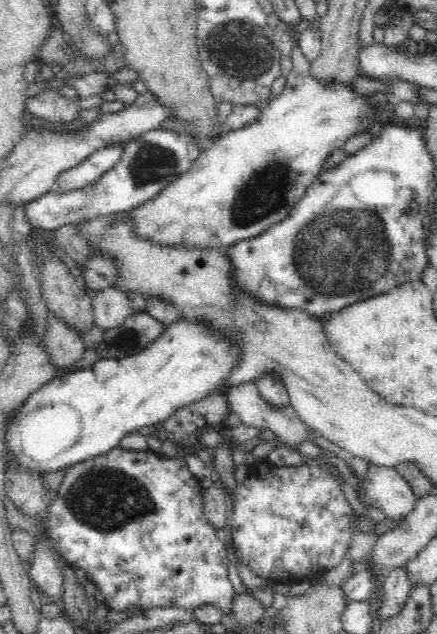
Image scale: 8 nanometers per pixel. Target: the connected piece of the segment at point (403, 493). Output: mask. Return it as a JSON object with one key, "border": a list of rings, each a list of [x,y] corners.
{"border":[[[368,464],[365,475],[362,488],[370,501],[370,505],[378,507],[385,513],[386,517],[391,517],[391,519],[395,520],[403,519],[413,511],[417,499],[411,486],[398,474],[396,468]]]}

